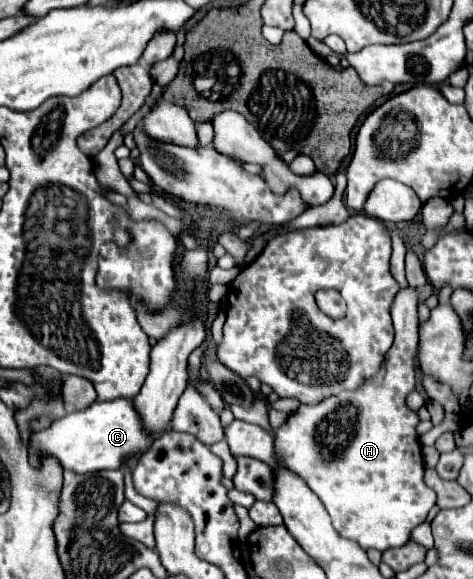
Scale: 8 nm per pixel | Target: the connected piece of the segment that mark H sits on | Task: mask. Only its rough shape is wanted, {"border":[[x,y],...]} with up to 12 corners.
{"border":[[419,290],[355,392],[299,406],[283,464],[343,538],[405,546],[435,506],[405,406]]}

